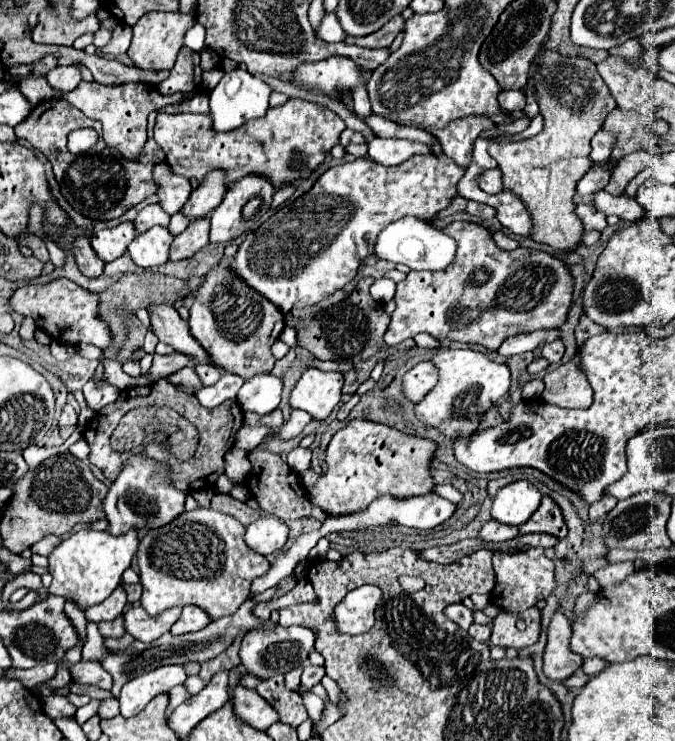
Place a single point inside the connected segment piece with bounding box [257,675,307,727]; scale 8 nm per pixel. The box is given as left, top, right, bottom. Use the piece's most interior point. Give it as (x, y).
(291, 710)

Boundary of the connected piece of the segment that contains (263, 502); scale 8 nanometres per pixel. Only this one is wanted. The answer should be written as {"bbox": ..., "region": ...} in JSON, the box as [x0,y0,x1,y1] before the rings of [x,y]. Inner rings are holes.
{"bbox":[247,447,327,522],"region":[[[257,447],[257,449],[249,451],[249,461],[253,463],[253,471],[249,475],[247,487],[249,487],[251,495],[259,501],[263,511],[277,515],[283,521],[299,519],[299,517],[314,517],[320,522],[325,521],[327,515],[309,501],[305,489],[301,487],[299,477],[295,475],[295,471],[279,455],[273,455],[273,453]],[[293,479],[295,479],[295,485],[293,485]]]}

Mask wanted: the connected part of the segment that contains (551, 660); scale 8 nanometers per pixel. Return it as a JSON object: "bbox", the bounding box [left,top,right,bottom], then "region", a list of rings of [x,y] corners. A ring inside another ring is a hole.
{"bbox":[543,611,583,681],"region":[[[557,611],[549,625],[549,639],[543,657],[543,671],[549,679],[565,681],[567,677],[571,677],[581,669],[583,657],[571,651],[569,647],[571,635],[573,635],[573,623],[561,611]]]}

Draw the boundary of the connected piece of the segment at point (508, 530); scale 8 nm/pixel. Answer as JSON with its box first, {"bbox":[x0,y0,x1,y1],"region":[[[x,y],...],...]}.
{"bbox":[479,521,519,543],"region":[[[487,521],[483,525],[483,529],[479,531],[479,537],[487,543],[501,543],[501,541],[509,541],[513,537],[519,535],[519,527],[513,525],[503,525],[499,521]]]}

